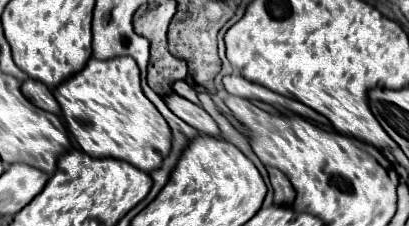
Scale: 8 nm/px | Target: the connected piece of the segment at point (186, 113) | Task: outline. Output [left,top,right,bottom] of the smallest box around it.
[163,92,219,134]

